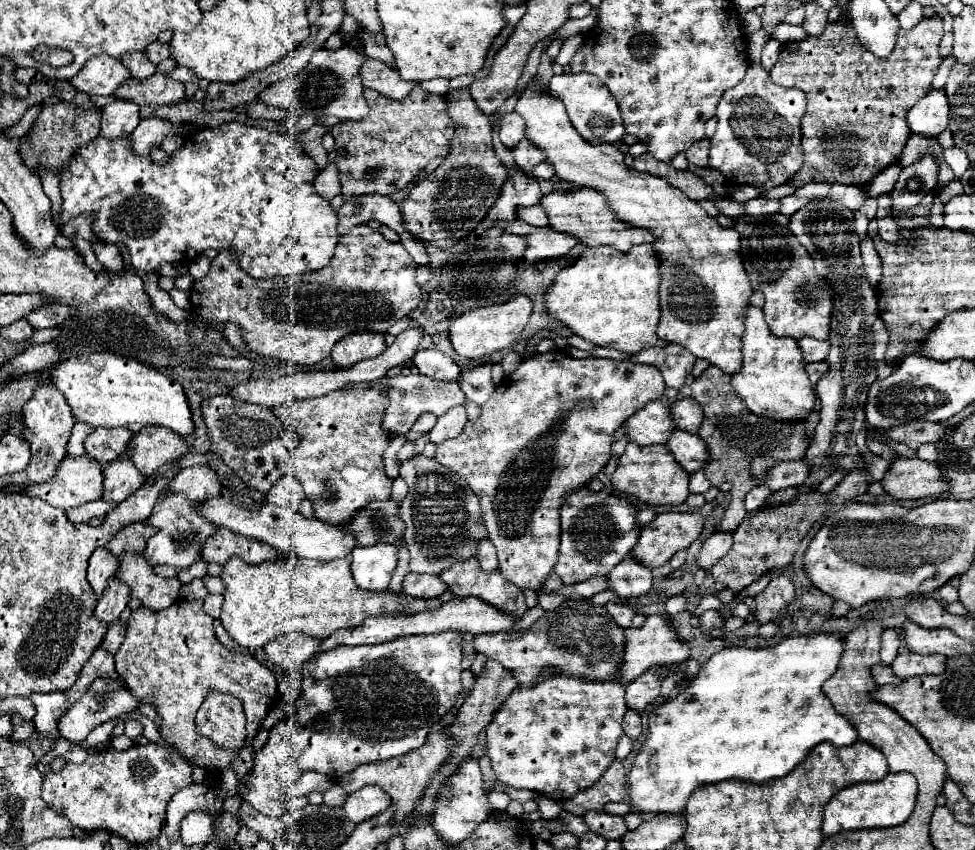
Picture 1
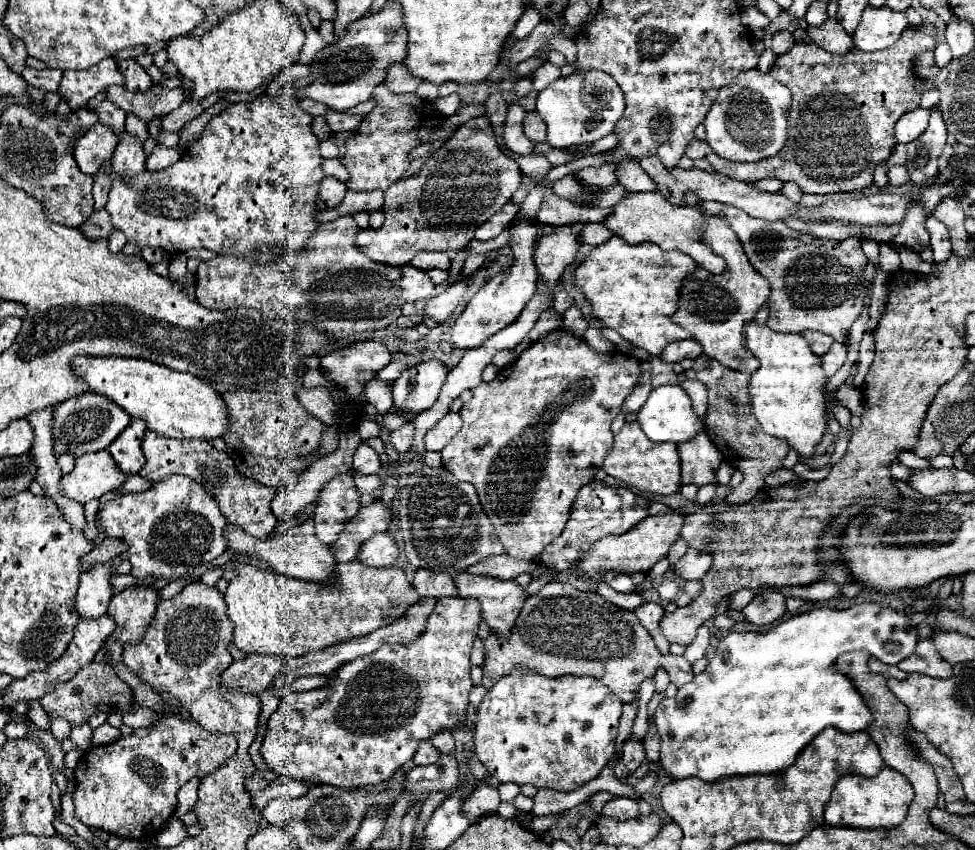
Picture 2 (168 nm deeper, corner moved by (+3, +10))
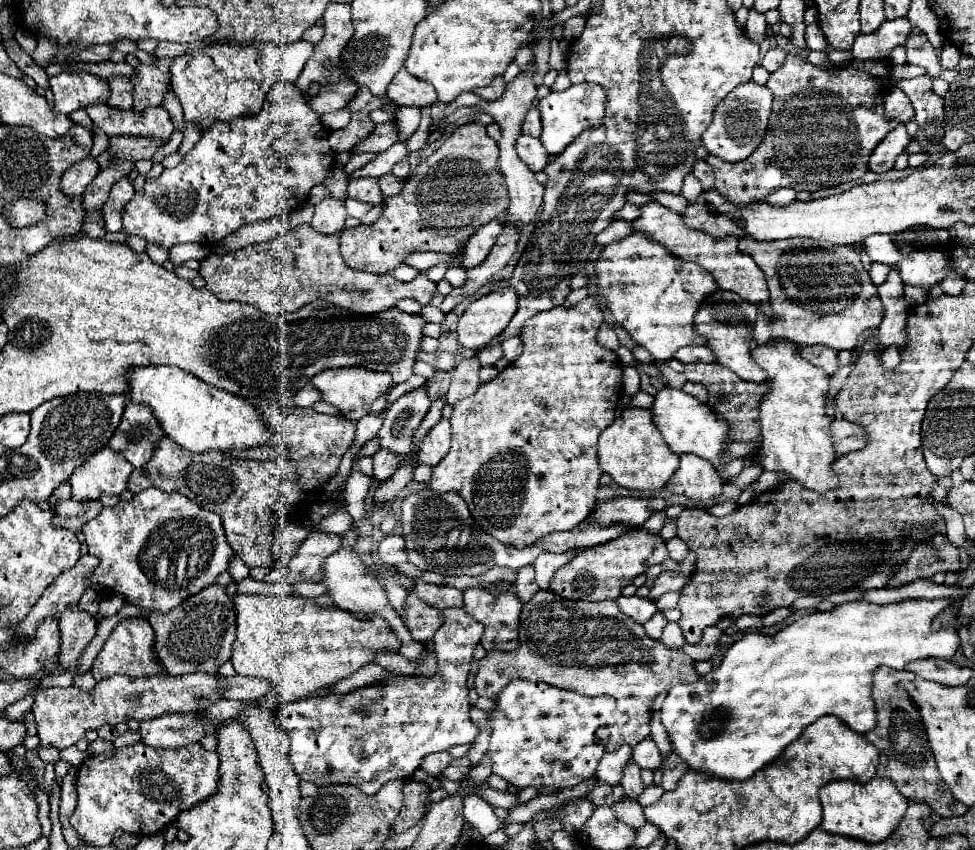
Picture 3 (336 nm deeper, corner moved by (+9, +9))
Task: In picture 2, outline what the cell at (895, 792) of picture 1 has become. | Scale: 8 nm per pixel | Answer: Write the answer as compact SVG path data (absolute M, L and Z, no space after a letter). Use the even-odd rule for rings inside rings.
M884 766L882 772L874 778L848 774L842 776L834 790L830 802L824 806L824 820L830 826L854 826L854 828L894 828L898 826L908 812L908 806L914 798L914 788L904 774L894 768Z

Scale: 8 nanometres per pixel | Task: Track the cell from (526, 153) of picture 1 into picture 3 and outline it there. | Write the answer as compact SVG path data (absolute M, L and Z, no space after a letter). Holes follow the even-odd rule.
M532 107L522 123L522 133L526 135L532 135L532 137L540 137L542 133L542 123L540 123L540 113L536 107Z

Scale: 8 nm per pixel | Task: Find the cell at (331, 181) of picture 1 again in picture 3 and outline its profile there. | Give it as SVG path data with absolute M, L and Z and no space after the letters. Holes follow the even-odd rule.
M324 199L322 203L316 205L316 211L314 211L310 225L318 233L332 235L332 233L338 233L344 229L344 221L346 221L344 205L336 199Z

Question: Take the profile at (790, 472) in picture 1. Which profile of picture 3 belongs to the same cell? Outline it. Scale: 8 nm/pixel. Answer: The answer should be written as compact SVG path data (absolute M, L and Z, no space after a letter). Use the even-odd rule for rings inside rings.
M834 419L832 423L832 439L836 441L836 451L838 453L848 453L848 451L858 451L866 447L866 429L862 425L854 425L846 419Z

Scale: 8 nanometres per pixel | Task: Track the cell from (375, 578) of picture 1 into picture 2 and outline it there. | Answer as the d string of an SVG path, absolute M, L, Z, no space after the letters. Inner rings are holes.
M380 532L376 536L372 536L372 540L368 540L368 544L364 544L364 548L360 548L360 560L364 566L372 566L372 568L386 568L392 566L398 558L400 550L394 538L390 538L386 532Z

